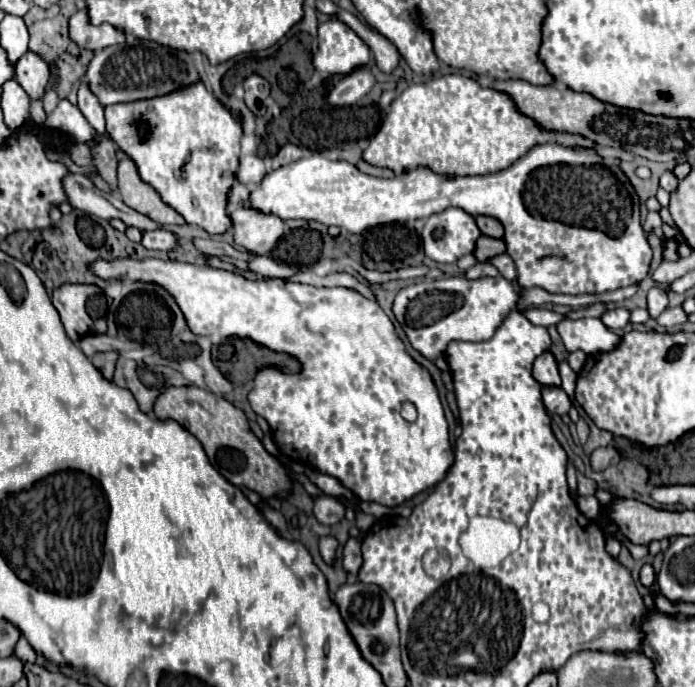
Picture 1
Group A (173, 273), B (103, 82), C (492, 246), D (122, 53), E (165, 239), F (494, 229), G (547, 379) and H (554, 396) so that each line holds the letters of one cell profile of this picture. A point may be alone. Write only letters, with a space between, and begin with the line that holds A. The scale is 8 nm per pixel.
A
B D
C
E
F
G
H

